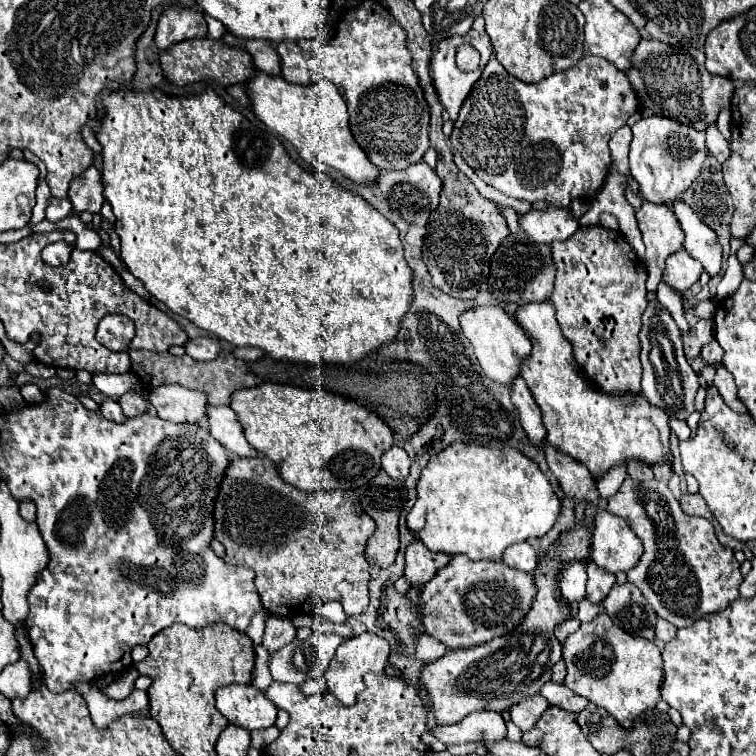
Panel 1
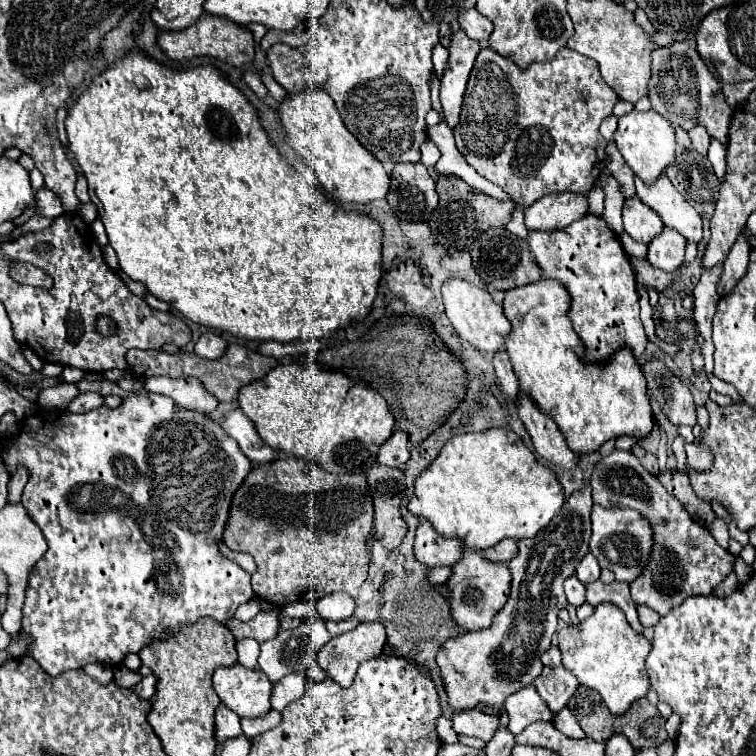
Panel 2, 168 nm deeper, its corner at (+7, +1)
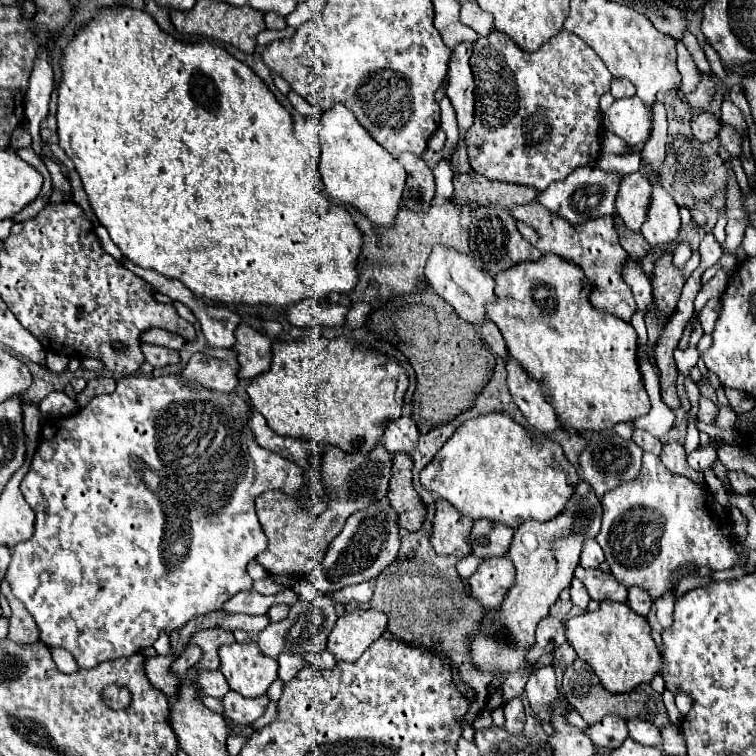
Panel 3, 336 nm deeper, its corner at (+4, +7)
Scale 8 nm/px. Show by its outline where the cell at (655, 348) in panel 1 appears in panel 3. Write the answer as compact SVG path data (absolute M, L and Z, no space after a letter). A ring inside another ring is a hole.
M701 399L701 407L699 407L699 421L703 423L709 423L709 425L715 425L715 419L717 419L717 413L719 413L719 405L711 399Z

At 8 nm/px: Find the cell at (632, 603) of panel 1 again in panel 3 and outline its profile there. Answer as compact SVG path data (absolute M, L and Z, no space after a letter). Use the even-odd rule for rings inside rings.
M577 565L575 577L587 587L591 599L595 601L625 601L627 599L627 587L621 585L611 573L603 573L601 569L585 569Z

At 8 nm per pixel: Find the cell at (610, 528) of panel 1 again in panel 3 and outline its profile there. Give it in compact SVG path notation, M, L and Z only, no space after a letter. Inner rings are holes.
M643 453L643 467L637 481L617 485L601 499L603 525L595 537L605 553L605 561L611 567L611 575L625 587L643 587L651 599L661 599L673 587L673 573L679 573L687 565L709 567L709 569L731 569L739 561L735 539L727 517L727 507L717 503L715 495L705 485L697 485L683 475L669 473L661 459L653 453Z

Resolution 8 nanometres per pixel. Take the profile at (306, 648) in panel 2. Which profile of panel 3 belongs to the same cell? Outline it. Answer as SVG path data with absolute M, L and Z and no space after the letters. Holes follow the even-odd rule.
M317 595L313 601L303 601L299 599L291 611L289 617L285 621L279 623L271 623L267 625L259 635L257 635L257 643L261 647L261 651L269 657L277 657L279 653L317 653L325 649L325 641L327 635L331 633L333 625L337 621L337 613L335 613L335 601L329 595Z

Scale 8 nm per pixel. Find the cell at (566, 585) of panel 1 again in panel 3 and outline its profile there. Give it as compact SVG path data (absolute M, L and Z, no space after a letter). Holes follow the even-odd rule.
M573 579L573 581L571 581L571 601L573 601L573 605L577 605L577 607L581 607L581 609L587 609L589 599L591 599L591 597L589 597L585 585L581 585L581 581Z

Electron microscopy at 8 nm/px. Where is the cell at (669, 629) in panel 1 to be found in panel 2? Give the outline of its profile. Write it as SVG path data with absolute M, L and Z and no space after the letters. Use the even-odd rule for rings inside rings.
M638 607L638 617L644 627L656 627L660 621L660 615L656 611L652 611L650 607Z

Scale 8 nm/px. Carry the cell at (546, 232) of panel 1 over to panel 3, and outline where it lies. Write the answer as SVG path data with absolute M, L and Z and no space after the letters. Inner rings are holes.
M585 165L581 169L575 169L565 181L557 181L549 185L549 189L545 189L545 193L539 195L539 203L547 207L551 213L561 215L571 223L597 219L603 215L611 215L615 211L619 181L621 181L619 173L607 173L599 165Z

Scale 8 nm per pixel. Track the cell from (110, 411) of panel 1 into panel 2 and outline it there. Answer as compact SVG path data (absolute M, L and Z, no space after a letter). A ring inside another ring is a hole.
M80 393L70 405L68 405L68 411L72 413L86 413L86 411L92 411L92 409L98 409L104 405L104 397L100 393Z

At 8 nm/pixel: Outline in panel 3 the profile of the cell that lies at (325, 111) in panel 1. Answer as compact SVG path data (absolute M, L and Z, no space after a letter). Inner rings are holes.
M339 103L331 111L323 113L319 129L321 129L319 171L327 193L333 199L353 205L371 223L379 227L393 225L401 209L401 195L405 189L403 165L369 135L369 131L357 121L357 117L347 107Z

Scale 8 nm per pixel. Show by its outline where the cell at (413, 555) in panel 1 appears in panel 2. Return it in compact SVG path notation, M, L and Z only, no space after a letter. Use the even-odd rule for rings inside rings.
M420 523L414 539L414 555L418 563L426 567L440 567L440 565L454 565L460 559L462 543L456 539L440 537L430 523Z

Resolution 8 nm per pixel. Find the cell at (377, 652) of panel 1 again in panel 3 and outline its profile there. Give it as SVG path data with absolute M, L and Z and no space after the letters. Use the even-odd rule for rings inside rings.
M375 609L343 613L327 637L327 649L339 661L357 661L387 629L387 615Z

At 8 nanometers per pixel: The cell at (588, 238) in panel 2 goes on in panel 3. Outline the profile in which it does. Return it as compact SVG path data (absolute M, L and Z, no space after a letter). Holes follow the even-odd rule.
M537 201L527 203L527 205L517 205L517 207L509 209L509 213L513 213L513 217L517 221L525 221L533 229L537 229L537 233L539 233L537 249L539 251L557 253L557 255L577 263L585 271L589 281L595 285L595 291L591 293L591 303L597 309L613 313L613 315L621 317L623 321L631 319L631 315L635 313L635 301L633 301L633 293L631 293L629 285L621 279L621 271L619 271L621 261L627 257L627 251L617 241L617 233L615 233L611 217L591 219L591 221L573 225L573 223L565 221L563 217L553 217L553 213L549 213L549 209L541 209L541 205L537 205Z

